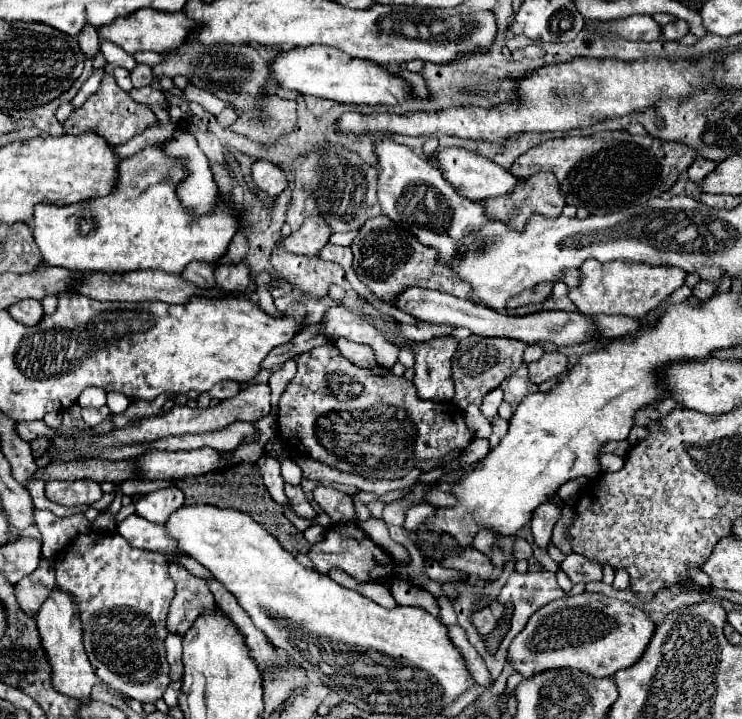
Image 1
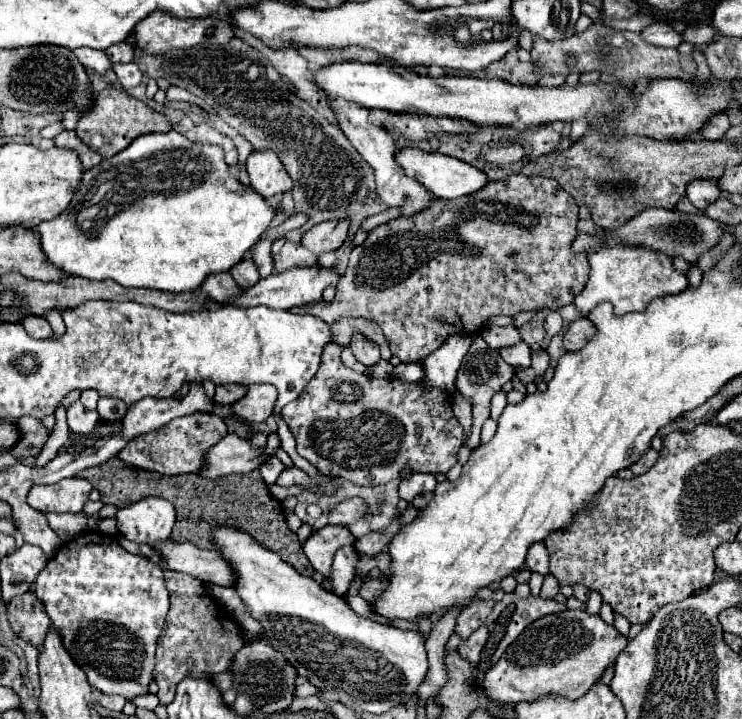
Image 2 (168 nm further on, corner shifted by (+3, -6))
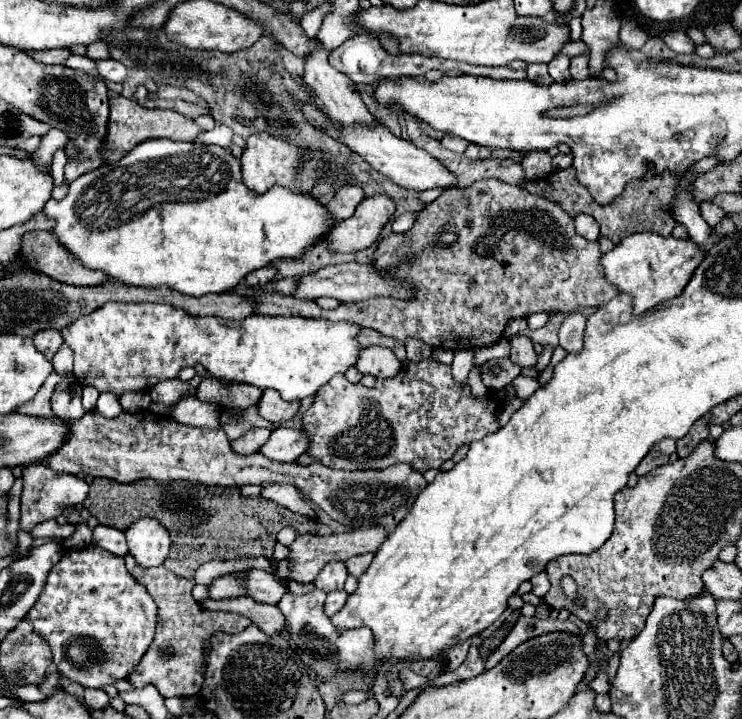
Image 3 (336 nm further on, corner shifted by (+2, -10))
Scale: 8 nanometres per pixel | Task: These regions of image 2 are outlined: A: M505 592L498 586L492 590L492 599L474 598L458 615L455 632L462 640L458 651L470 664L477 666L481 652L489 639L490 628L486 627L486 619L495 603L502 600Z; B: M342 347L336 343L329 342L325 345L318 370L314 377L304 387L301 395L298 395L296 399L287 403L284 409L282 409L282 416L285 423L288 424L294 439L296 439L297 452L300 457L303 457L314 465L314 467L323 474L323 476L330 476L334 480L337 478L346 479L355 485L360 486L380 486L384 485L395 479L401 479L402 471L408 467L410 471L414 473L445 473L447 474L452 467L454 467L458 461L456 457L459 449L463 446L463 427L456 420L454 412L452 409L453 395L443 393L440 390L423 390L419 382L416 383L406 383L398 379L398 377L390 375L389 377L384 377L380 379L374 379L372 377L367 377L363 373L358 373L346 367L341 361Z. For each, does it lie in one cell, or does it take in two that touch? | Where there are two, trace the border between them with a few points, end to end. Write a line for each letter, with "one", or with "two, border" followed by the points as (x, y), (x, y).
A: two, border (485, 624), (478, 626), (465, 638), (461, 639)
B: one

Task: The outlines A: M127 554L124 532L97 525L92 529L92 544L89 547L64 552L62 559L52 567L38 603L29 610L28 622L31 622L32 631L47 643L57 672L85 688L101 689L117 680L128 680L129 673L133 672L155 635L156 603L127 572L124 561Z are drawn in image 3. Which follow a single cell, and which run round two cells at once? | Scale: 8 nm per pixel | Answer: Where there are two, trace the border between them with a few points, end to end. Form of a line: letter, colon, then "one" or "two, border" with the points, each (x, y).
A: two, border (91, 544), (101, 546), (123, 557)

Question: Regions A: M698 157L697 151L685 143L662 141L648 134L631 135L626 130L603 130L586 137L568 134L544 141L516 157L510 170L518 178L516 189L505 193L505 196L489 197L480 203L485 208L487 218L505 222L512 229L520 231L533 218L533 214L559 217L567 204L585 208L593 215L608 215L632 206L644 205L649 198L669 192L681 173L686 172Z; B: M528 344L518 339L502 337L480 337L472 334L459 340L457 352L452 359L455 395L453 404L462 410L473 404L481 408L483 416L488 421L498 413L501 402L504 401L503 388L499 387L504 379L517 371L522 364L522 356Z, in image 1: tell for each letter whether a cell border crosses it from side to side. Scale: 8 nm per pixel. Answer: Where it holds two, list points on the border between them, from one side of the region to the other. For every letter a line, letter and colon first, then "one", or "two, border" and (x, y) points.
A: two, border (518, 180), (524, 179), (537, 171), (550, 171), (556, 177), (567, 203)
B: two, border (498, 387), (493, 388), (482, 399), (480, 407)

